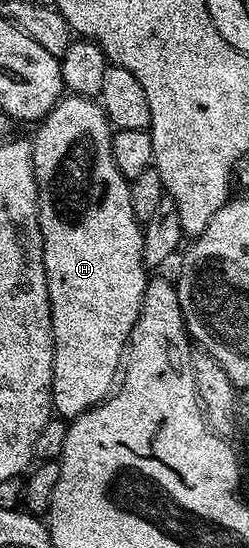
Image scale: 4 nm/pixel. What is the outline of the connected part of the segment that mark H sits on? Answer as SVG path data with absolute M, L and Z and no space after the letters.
M75 95L61 96L50 112L35 126L36 137L32 142L32 166L36 176L36 202L40 204L40 230L42 231L42 247L44 248L44 270L46 271L46 287L52 312L52 407L61 418L71 419L82 415L87 409L93 409L113 392L126 357L128 337L132 334L134 323L140 314L144 292L150 280L150 273L143 261L142 223L134 215L134 207L130 204L130 182L118 171L118 163L114 163L112 150L112 134L108 116L99 100Z

